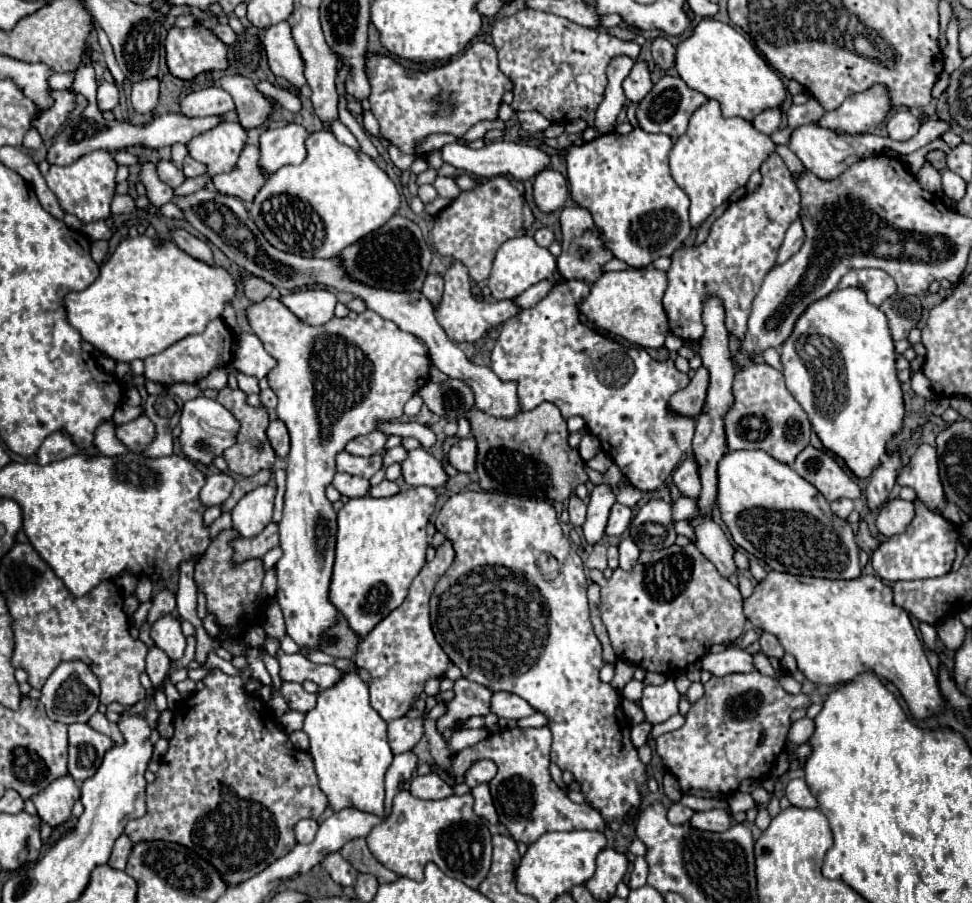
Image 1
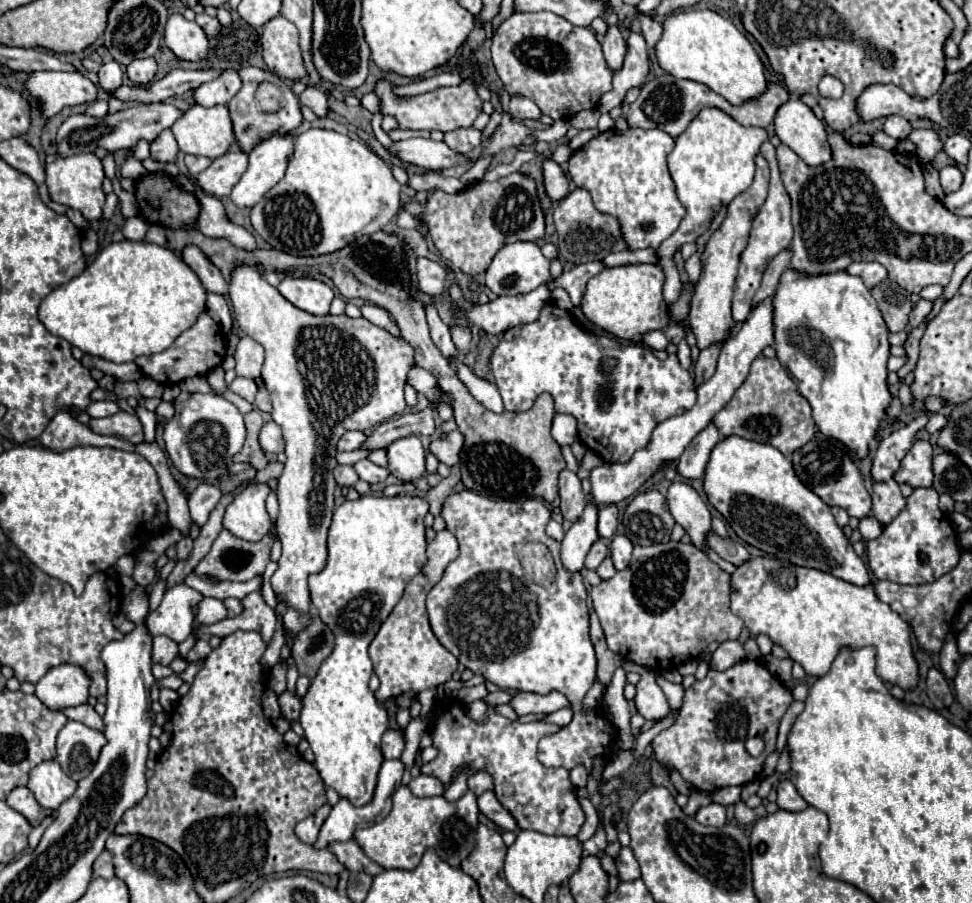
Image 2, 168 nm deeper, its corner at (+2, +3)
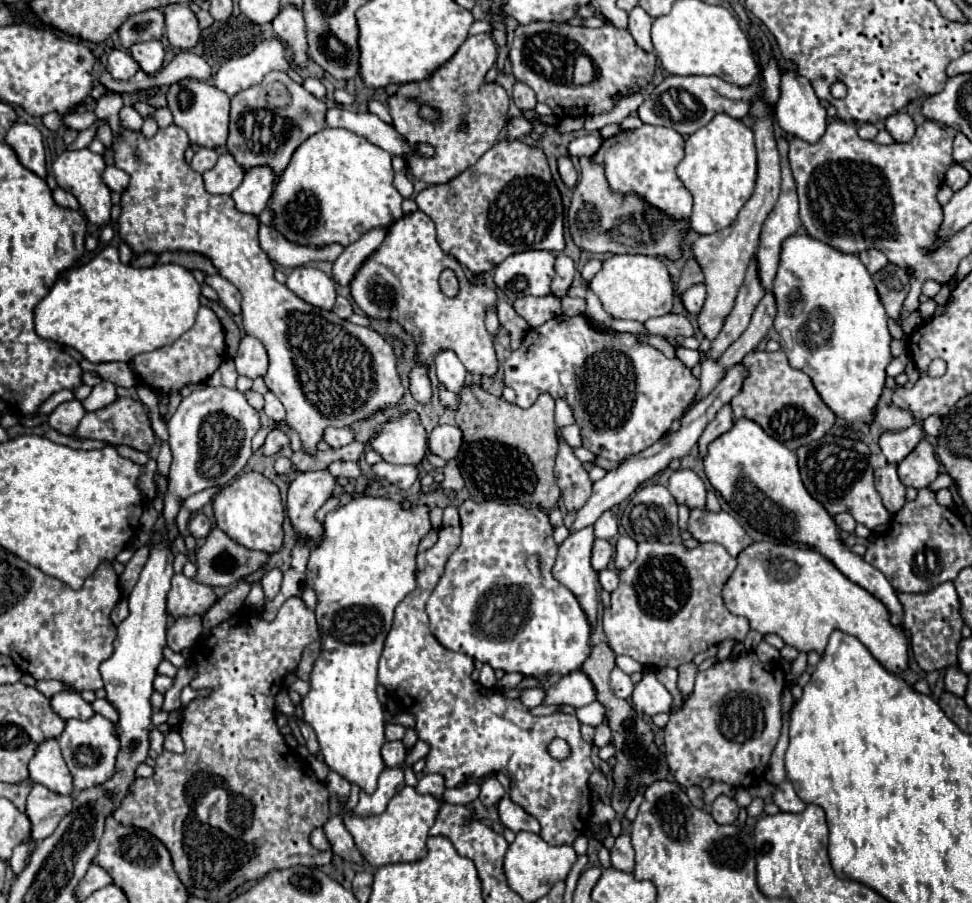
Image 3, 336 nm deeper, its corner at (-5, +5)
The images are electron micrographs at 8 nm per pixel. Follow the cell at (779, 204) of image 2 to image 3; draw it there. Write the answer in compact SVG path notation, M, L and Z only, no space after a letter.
M785 138L777 140L777 148L779 148L779 154L781 154L781 172L783 172L783 184L781 184L781 194L779 194L779 200L775 204L775 208L771 210L771 214L767 216L765 224L763 224L763 230L761 230L761 242L759 242L759 248L757 248L757 262L759 262L759 276L761 276L761 282L763 286L769 290L771 284L773 284L773 278L775 278L775 272L777 272L777 266L779 266L779 254L781 254L781 244L787 236L793 236L801 230L801 220L799 220L799 202L797 202L797 188L795 188L795 178L791 174L791 166L789 166L789 158L787 158L787 150L789 150L789 144Z

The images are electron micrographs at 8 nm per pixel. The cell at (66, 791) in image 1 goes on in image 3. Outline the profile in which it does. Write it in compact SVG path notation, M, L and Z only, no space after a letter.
M57 738L43 740L37 746L35 756L29 762L29 776L33 782L43 784L57 794L73 794L73 778L61 756Z

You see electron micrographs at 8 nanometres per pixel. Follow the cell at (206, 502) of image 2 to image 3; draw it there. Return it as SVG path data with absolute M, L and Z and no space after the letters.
M193 514L191 522L189 522L189 532L195 540L199 538L205 538L209 532L211 532L211 522L205 514Z

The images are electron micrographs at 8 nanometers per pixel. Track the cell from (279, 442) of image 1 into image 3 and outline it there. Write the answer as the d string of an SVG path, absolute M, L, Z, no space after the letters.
M273 430L269 436L267 436L267 440L265 440L265 444L263 444L263 454L265 456L273 456L273 454L277 454L281 448L285 448L285 446L289 446L289 436L283 432L283 430Z

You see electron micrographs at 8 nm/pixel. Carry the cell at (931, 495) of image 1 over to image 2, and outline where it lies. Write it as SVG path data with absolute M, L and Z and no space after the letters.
M916 440L910 452L904 456L898 472L894 474L898 484L910 484L912 488L932 486L932 446L926 440Z

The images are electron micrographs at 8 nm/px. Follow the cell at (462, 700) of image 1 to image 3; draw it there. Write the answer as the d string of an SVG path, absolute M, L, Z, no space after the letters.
M543 688L525 690L525 692L521 694L521 702L523 702L527 708L535 708L535 706L539 706L543 700L545 700L545 690L543 690Z

